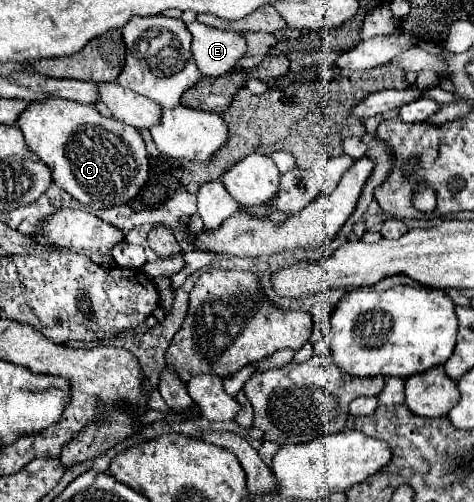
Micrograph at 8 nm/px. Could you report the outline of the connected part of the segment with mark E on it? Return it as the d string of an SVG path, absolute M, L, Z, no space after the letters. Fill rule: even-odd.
M199 22L187 24L193 36L193 58L203 76L223 76L245 56L247 42L239 32L217 30Z

